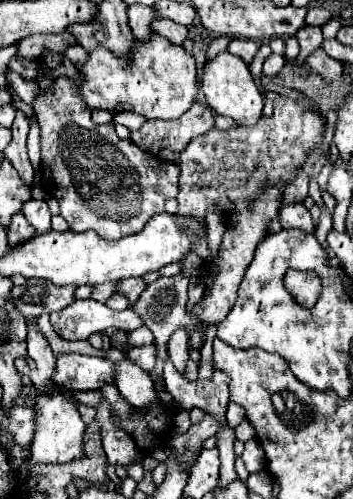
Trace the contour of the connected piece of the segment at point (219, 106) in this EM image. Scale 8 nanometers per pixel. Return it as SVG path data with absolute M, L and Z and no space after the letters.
M228 51L218 53L218 57L214 57L212 61L208 61L202 69L202 83L200 89L206 95L206 103L210 105L210 109L218 115L226 115L232 117L238 125L256 125L258 119L262 117L262 107L264 107L264 99L260 89L256 87L254 77L250 75L248 65L240 59L230 55Z

